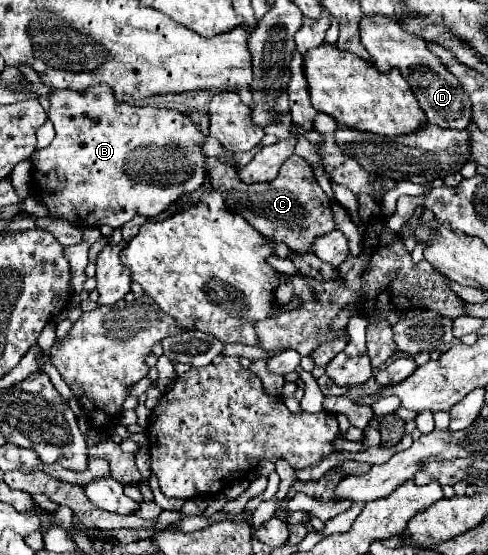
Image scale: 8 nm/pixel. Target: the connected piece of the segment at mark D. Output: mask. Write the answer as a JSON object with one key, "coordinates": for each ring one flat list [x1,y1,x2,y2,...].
{"coordinates":[[363,16,361,24,361,44,375,60,375,66,381,72,389,72,391,68,397,68,403,78,413,88,423,112,427,114,429,124,441,126,441,128,457,128,465,130,471,124,471,100,463,92,463,86,459,80,447,70,447,66,437,58,433,52,429,52,427,44,415,36,405,32,395,20,387,20,387,16]]}

